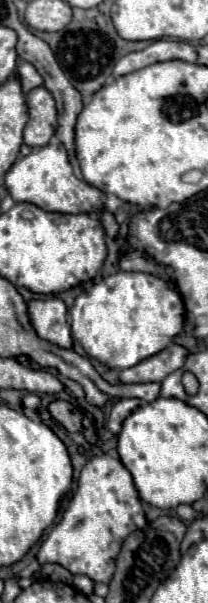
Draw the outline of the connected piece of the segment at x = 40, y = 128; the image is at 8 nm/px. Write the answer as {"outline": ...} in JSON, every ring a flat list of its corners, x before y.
{"outline":[[37,87,27,93,29,121,23,131,23,139,29,147,43,147,57,129,57,109,53,95,45,87]]}

